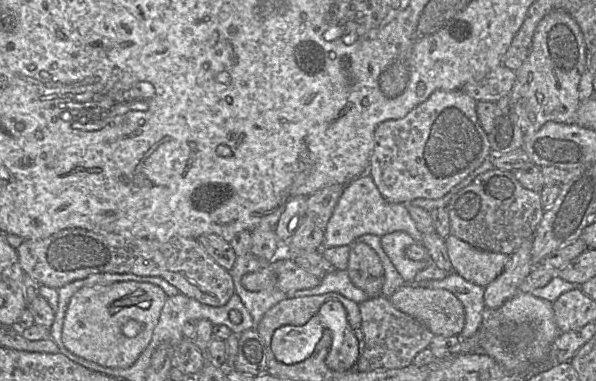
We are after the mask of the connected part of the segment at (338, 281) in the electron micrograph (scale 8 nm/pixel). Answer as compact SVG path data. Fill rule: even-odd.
M333 270L321 278L320 284L314 288L297 290L286 294L288 298L338 293L360 304L369 299L367 294L356 287L350 280L347 270Z

